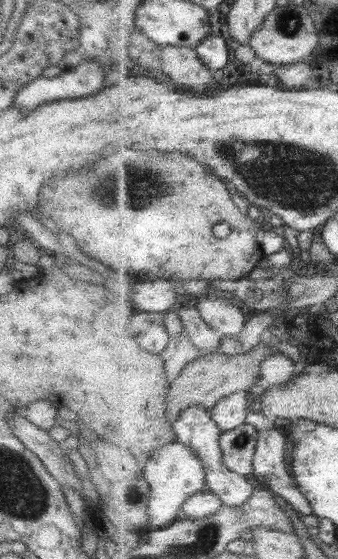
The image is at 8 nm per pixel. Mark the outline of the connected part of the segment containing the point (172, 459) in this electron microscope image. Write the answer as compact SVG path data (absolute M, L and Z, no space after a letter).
M178 440L160 446L151 457L144 460L140 469L151 489L149 524L141 530L143 533L165 529L176 523L180 517L181 507L193 495L204 492L207 486L206 472L198 454Z

